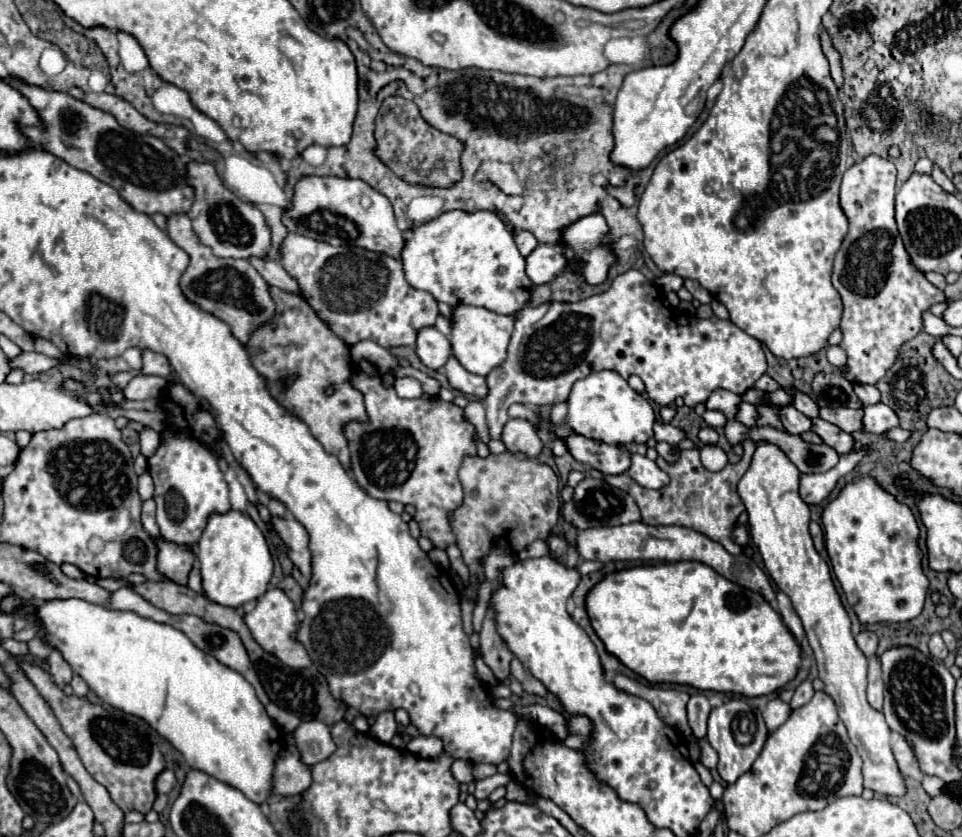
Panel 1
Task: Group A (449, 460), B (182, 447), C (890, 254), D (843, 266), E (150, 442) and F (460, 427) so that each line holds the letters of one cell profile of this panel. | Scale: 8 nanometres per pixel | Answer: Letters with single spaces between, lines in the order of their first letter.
A F
B
C D
E

